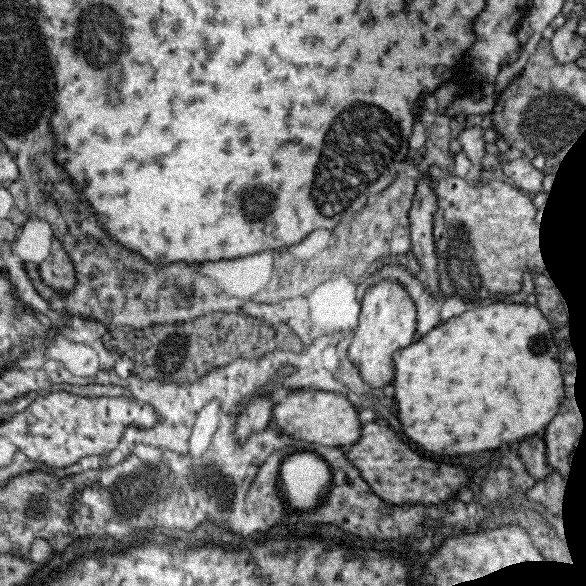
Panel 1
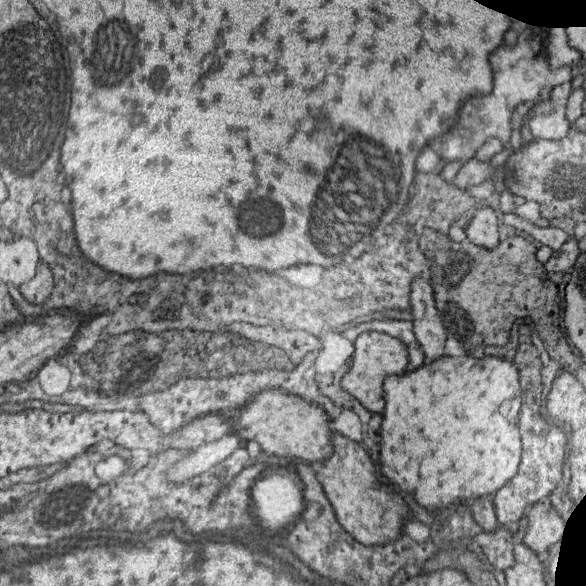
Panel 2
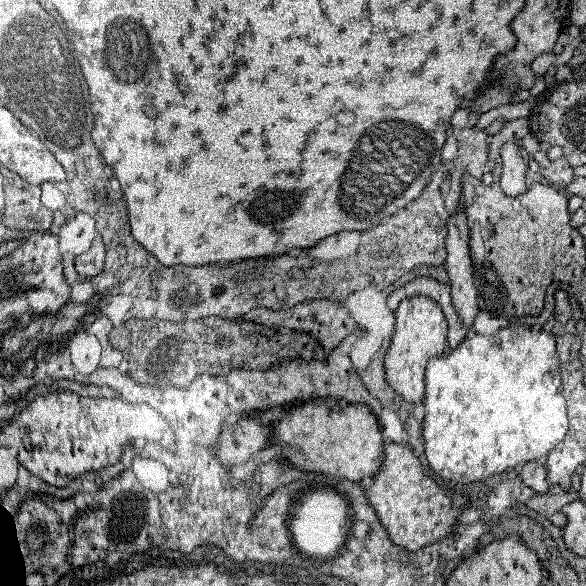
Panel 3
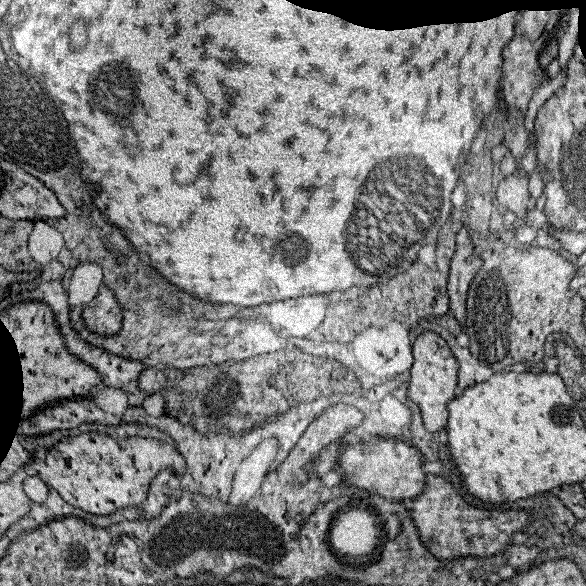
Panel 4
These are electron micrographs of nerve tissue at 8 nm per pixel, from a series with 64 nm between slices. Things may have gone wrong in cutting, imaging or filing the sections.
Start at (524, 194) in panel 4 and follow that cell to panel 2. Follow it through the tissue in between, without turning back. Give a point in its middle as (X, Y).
(482, 231)

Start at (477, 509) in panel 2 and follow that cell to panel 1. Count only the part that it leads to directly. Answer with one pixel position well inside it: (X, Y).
(533, 452)

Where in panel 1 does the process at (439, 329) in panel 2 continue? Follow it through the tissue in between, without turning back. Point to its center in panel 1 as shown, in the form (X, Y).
(426, 203)

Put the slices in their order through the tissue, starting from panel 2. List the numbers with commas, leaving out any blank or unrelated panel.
2, 3, 1, 4

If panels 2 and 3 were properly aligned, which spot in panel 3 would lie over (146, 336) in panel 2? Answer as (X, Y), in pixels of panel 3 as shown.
(164, 320)

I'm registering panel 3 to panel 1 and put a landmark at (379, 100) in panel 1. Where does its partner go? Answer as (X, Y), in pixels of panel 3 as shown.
(411, 116)

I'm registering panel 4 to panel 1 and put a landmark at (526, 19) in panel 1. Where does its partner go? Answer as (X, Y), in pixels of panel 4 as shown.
(553, 41)

